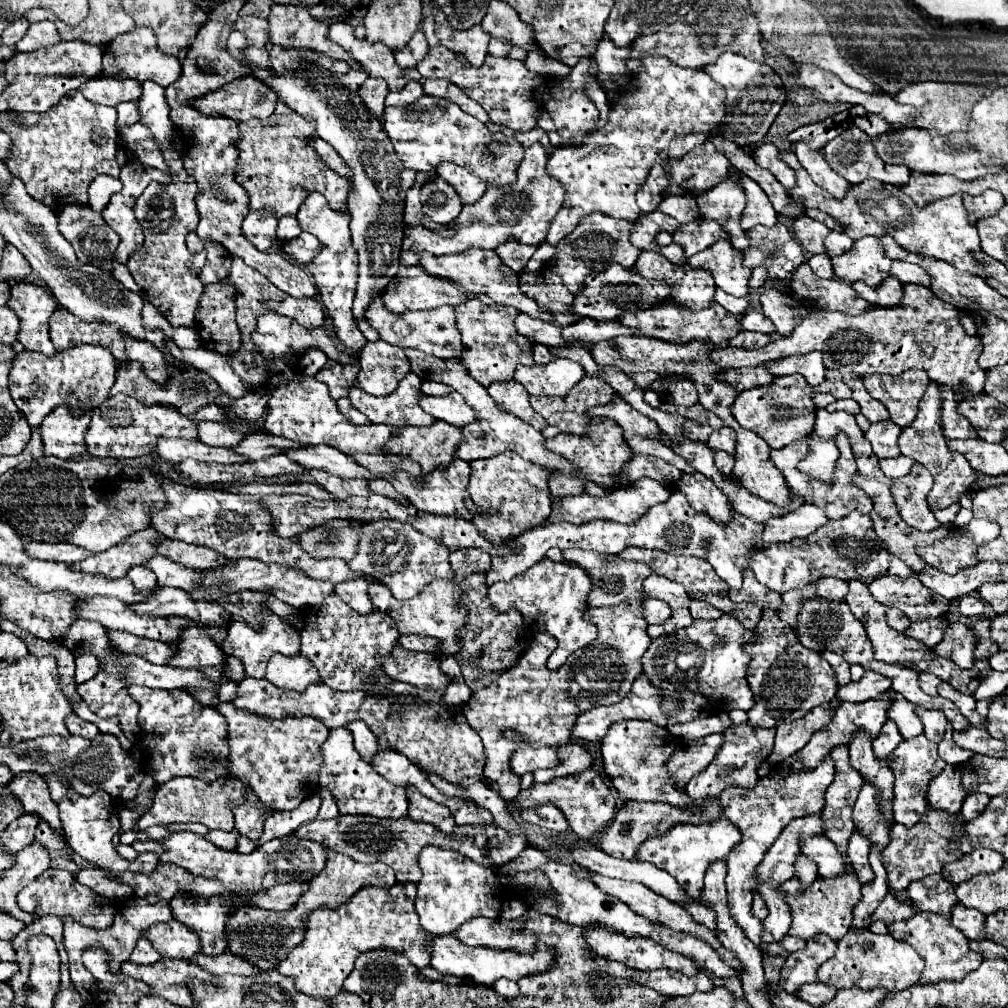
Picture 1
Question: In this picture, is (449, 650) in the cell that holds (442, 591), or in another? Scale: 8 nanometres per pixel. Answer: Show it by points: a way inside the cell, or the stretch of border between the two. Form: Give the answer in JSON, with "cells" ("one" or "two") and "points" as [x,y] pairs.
{"cells":"one","points":[[449,649]]}

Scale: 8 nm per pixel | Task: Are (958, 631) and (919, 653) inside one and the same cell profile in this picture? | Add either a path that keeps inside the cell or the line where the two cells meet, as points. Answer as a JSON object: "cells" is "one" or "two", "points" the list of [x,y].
{"cells":"two","points":[[932,649],[934,653],[943,658],[949,657],[964,669],[971,668],[976,659]]}

